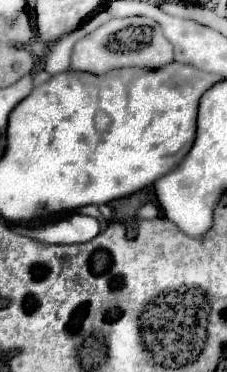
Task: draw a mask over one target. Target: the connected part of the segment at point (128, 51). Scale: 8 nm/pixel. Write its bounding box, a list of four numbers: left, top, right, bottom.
[70,17,172,75]

